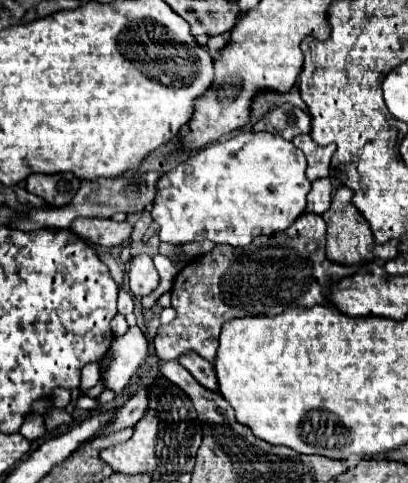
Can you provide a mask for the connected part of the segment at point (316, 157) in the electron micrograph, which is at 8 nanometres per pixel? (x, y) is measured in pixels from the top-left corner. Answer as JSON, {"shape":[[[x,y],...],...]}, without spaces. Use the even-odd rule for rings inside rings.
{"shape":[[[298,135],[294,139],[294,145],[304,151],[306,159],[308,159],[308,169],[306,169],[306,175],[310,181],[316,181],[316,179],[322,179],[322,177],[328,177],[328,167],[330,167],[330,157],[336,149],[336,145],[326,145],[326,147],[320,147],[316,143],[312,143],[312,137],[310,135]]]}

